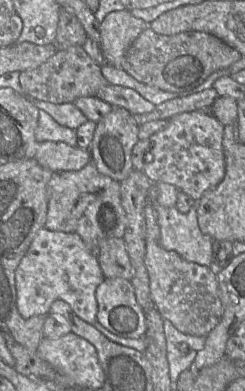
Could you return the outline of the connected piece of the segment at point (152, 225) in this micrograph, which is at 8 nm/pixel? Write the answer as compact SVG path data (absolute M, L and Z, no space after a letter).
M147 202L144 207L146 222L145 265L149 276L151 298L163 319L168 319L182 333L194 336L206 336L221 320L223 306L219 296L217 273L208 266L189 262L177 252L164 249L160 245L160 227L154 205Z

